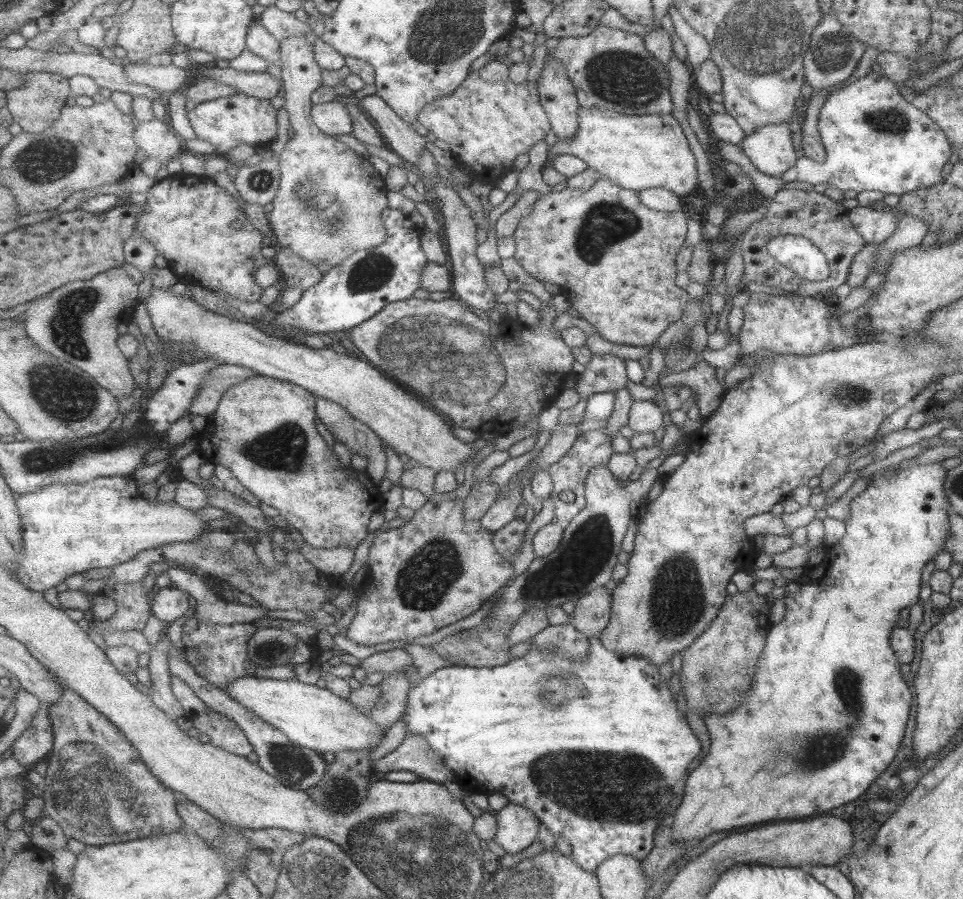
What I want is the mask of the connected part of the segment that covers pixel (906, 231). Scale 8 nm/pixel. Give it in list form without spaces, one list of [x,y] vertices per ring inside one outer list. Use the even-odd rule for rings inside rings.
[[[911,214],[903,217],[897,222],[894,234],[881,243],[875,243],[877,255],[873,264],[874,268],[871,266],[871,272],[879,272],[885,278],[889,262],[895,252],[918,246],[928,232],[929,226],[921,218],[916,218]]]

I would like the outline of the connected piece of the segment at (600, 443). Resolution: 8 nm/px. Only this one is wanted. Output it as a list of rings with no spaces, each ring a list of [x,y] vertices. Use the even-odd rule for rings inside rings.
[[[590,430],[580,436],[580,440],[570,449],[569,454],[566,454],[560,462],[553,464],[549,471],[552,473],[553,479],[555,480],[555,492],[552,496],[552,500],[556,502],[557,521],[565,523],[566,525],[574,520],[576,516],[584,510],[586,506],[586,490],[584,488],[586,475],[598,465],[606,465],[611,457],[612,451],[612,441],[610,437],[606,435],[606,430]],[[572,491],[576,494],[577,499],[573,504],[568,504],[564,500],[560,500],[562,492]]]

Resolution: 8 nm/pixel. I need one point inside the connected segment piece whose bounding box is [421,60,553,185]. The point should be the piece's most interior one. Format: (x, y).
(489, 121)

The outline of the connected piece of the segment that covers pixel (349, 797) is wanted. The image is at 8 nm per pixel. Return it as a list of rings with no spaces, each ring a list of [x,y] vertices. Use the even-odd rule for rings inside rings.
[[[373,749],[347,750],[336,754],[336,760],[329,763],[326,776],[308,792],[330,810],[349,813],[356,810],[368,798],[370,785],[374,782],[375,760]]]

